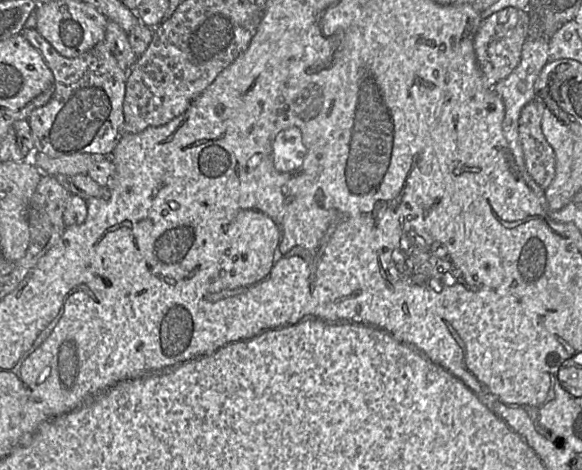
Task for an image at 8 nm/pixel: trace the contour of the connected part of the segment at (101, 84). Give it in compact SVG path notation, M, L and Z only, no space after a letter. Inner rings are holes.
M23 29L23 36L42 55L44 61L54 76L54 93L50 101L35 109L27 118L35 153L43 153L49 157L64 157L78 153L111 156L121 138L121 127L124 122L123 101L126 91L126 81L129 71L123 70L115 57L107 48L104 39L88 52L76 57L62 56L35 29Z

